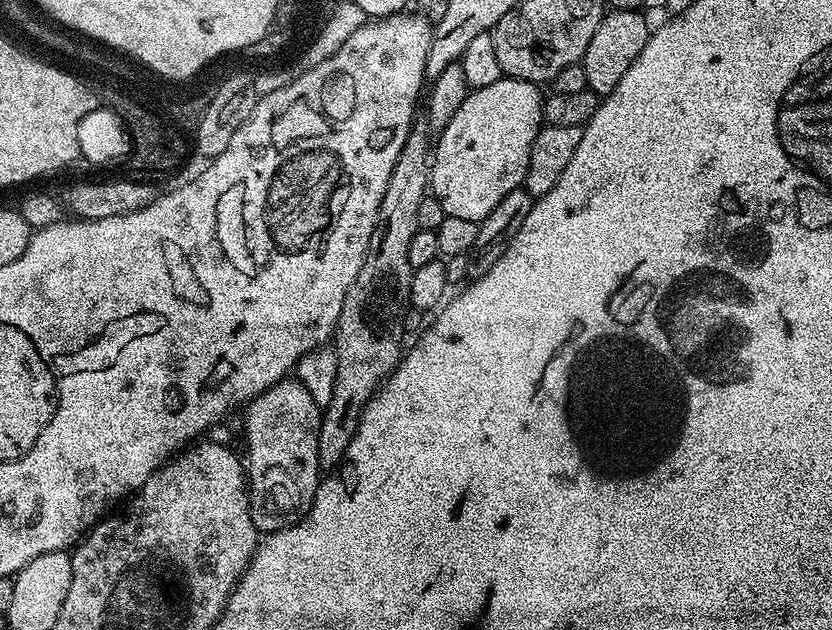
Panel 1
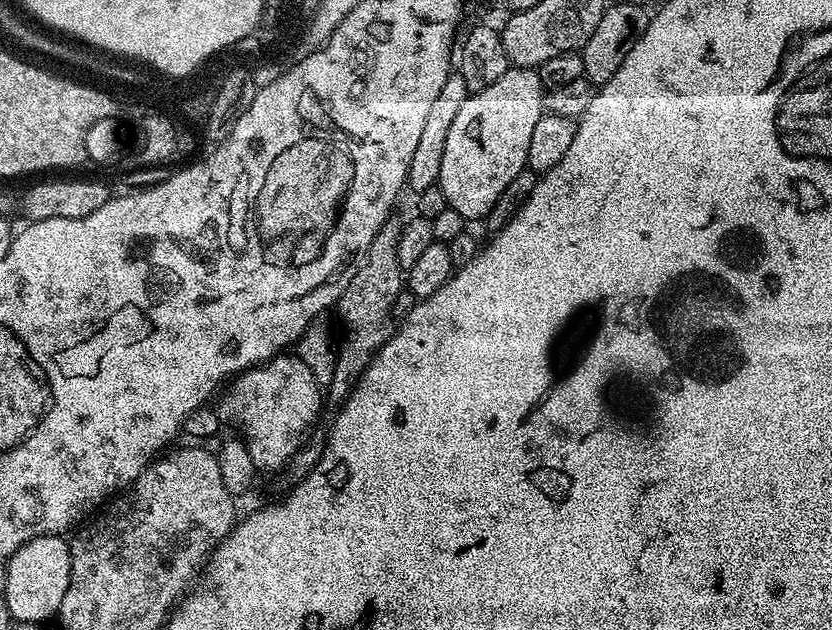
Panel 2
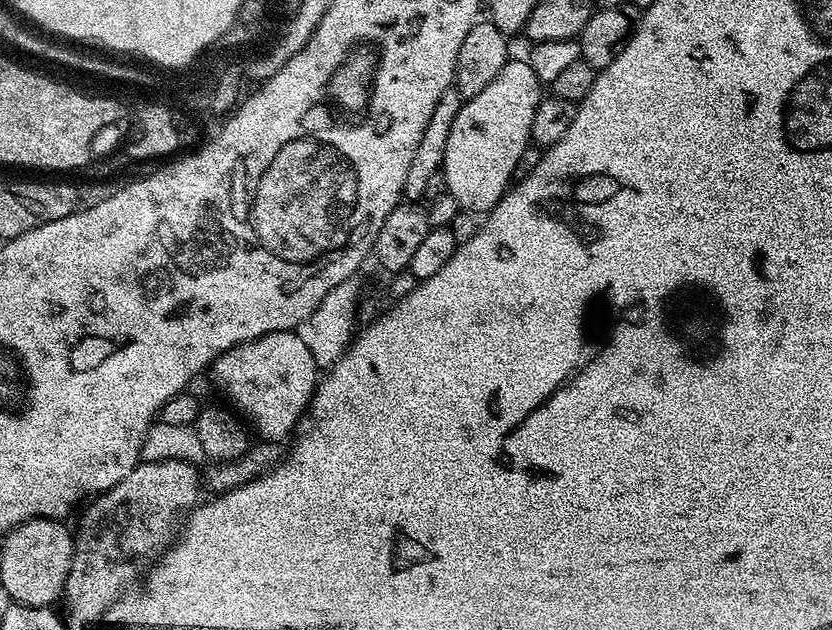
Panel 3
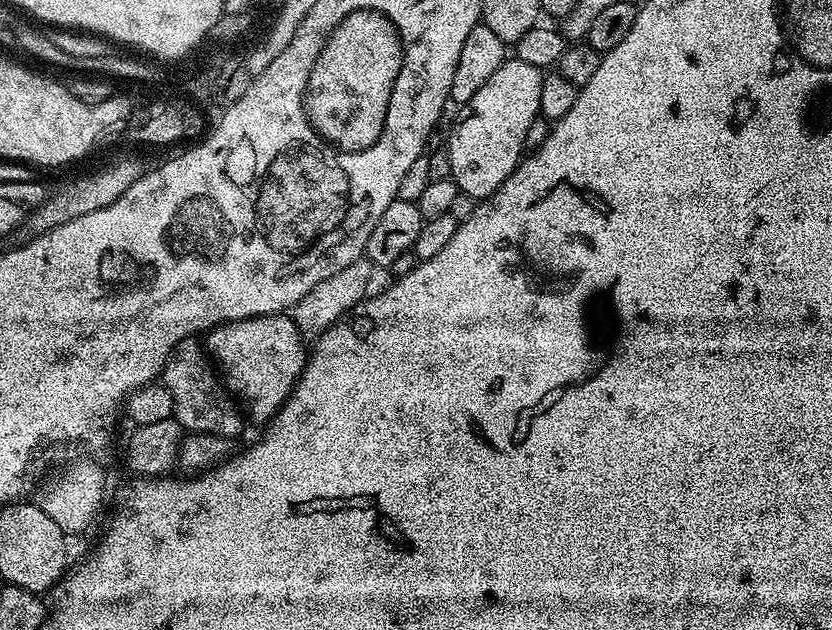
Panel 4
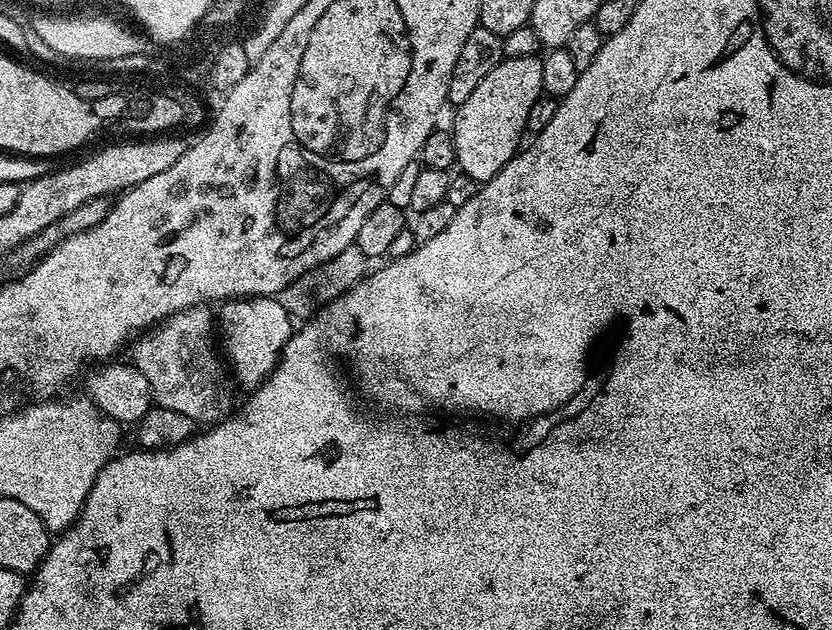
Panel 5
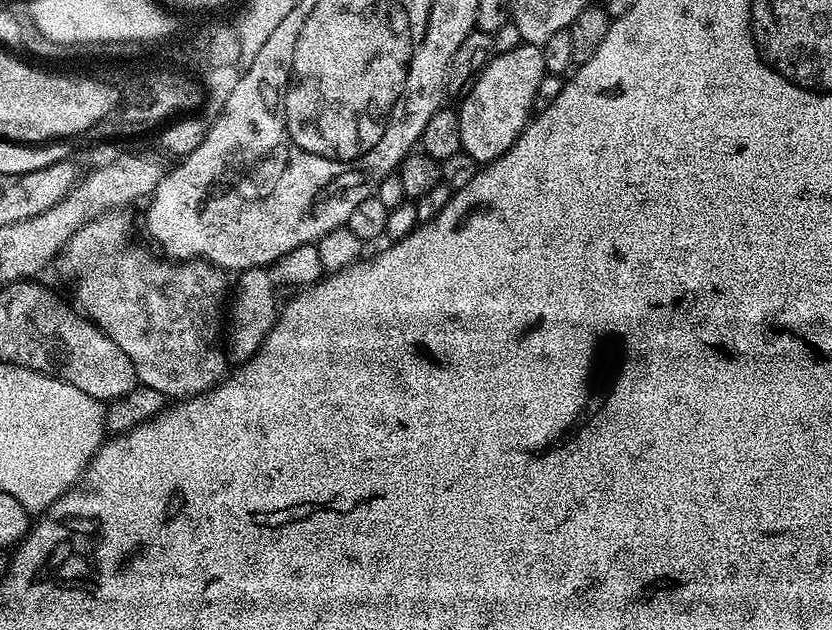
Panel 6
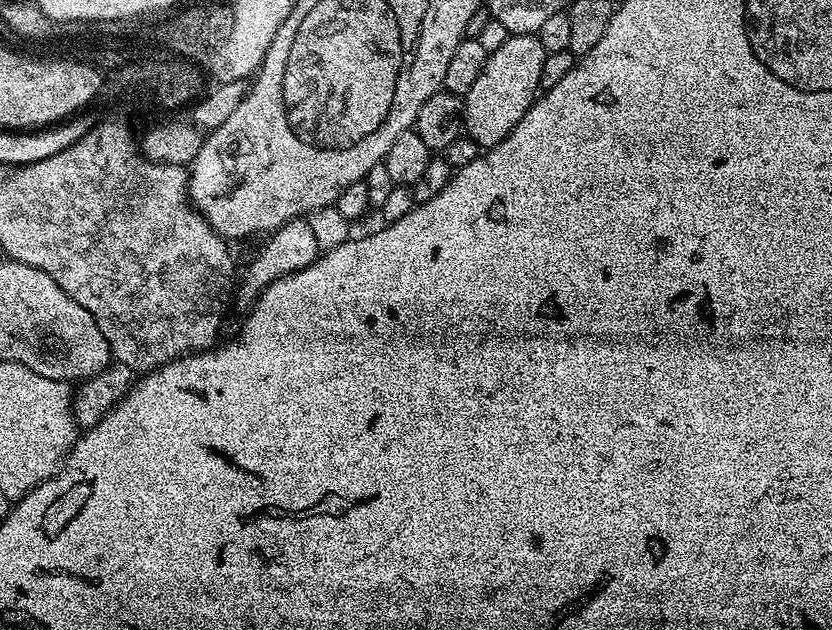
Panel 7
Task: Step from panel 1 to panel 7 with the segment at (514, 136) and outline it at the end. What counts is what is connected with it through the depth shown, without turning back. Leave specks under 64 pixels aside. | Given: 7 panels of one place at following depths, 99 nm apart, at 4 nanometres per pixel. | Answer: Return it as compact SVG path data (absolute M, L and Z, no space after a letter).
M508 35L498 50L488 53L488 61L474 81L474 86L462 98L464 101L464 132L481 149L487 150L502 142L518 122L522 114L530 110L541 91L542 62L546 53L539 35Z

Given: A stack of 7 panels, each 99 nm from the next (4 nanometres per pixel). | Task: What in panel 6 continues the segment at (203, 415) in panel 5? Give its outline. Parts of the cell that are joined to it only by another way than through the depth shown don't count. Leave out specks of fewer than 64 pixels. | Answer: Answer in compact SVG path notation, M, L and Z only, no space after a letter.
M107 214L90 221L89 224L82 226L73 234L73 237L70 238L59 253L58 264L60 262L61 270L66 275L73 276L76 279L76 296L80 299L81 304L79 307L86 313L87 319L97 324L111 340L118 342L118 346L122 346L122 351L126 353L126 358L130 358L130 362L134 362L136 379L143 387L158 390L164 397L171 398L176 402L187 400L189 396L200 396L203 392L209 392L221 380L225 379L226 373L229 371L229 361L226 359L226 352L222 347L222 309L226 304L226 292L224 296L225 273L217 268L215 264L209 264L199 258L183 262L165 262L163 259L160 259L161 261L152 260L151 254L146 249L135 248L134 245L128 244L128 231L132 228L132 220L128 216L120 215L124 214Z

